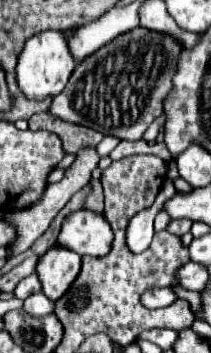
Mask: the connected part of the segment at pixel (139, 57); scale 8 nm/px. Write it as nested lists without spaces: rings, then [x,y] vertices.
[[[130,30],[130,34],[122,34],[122,38],[114,38],[110,46],[94,52],[86,62],[80,62],[70,76],[62,94],[52,100],[52,114],[62,120],[80,122],[82,126],[90,126],[102,134],[118,136],[120,140],[140,140],[144,130],[162,114],[162,94],[170,88],[170,78],[174,74],[174,58],[182,52],[172,38],[166,38],[158,32],[150,30]]]

